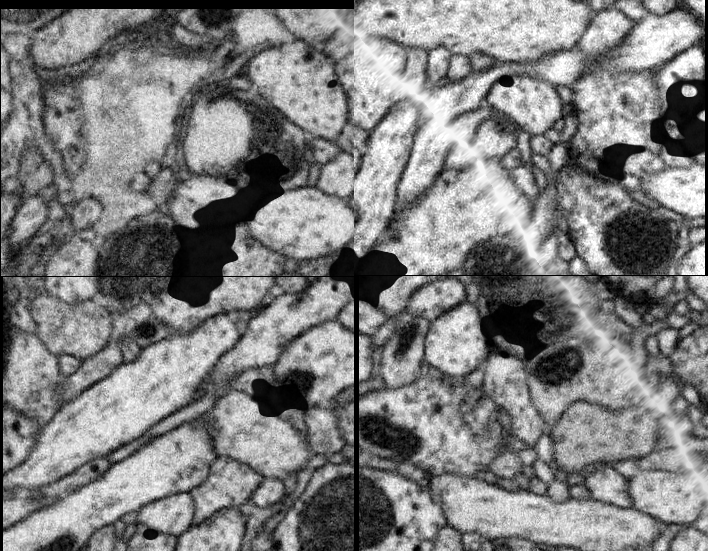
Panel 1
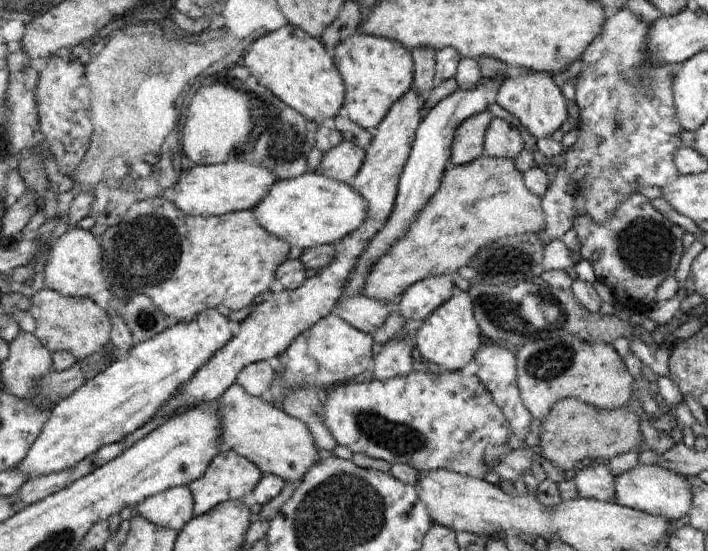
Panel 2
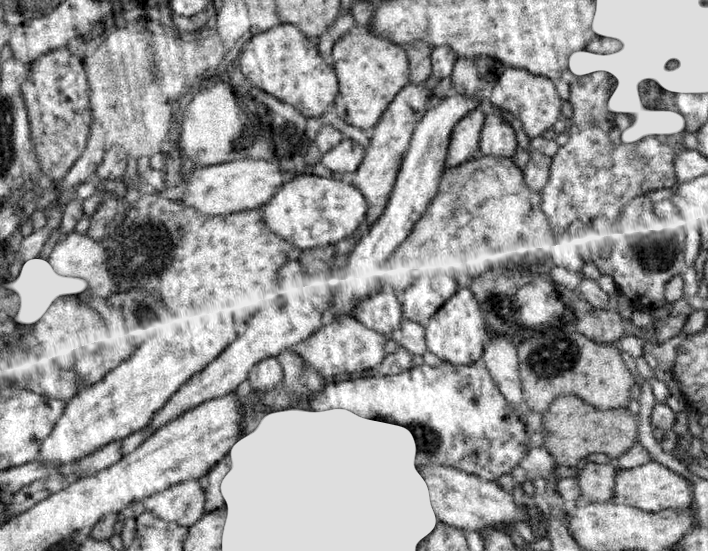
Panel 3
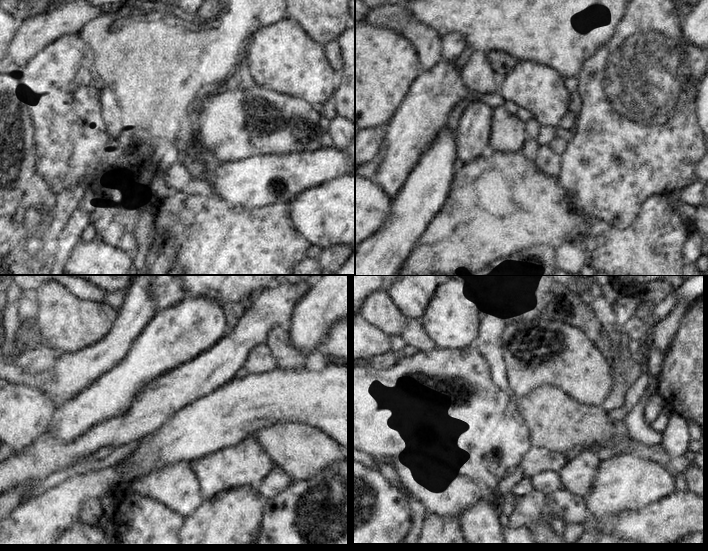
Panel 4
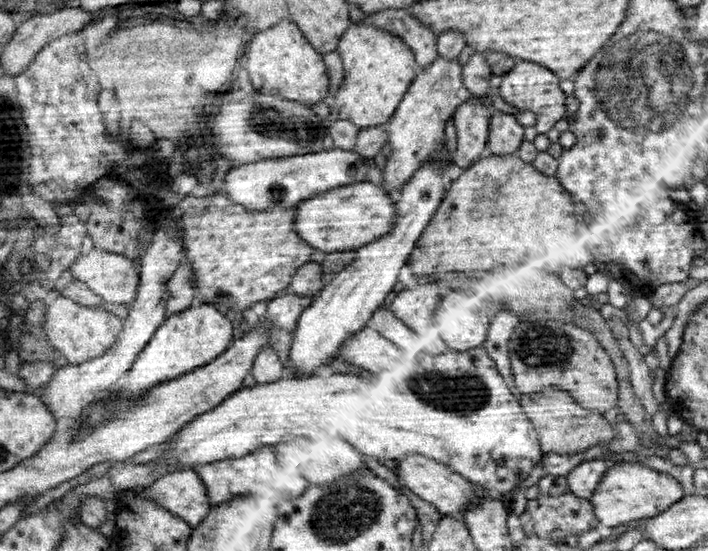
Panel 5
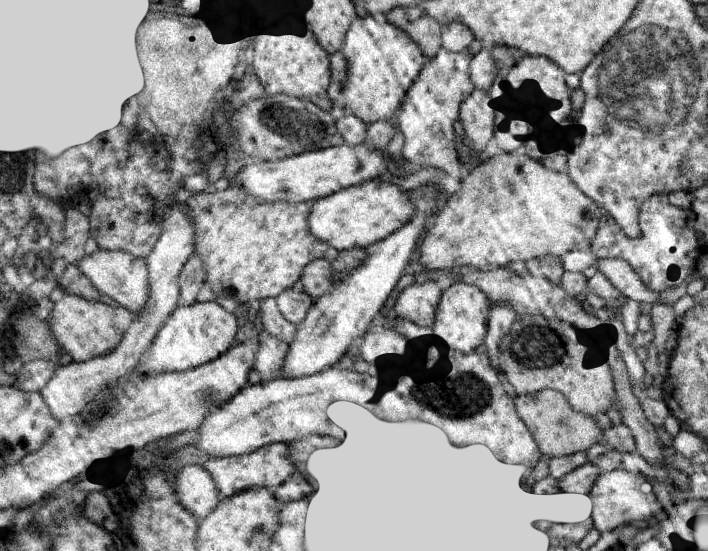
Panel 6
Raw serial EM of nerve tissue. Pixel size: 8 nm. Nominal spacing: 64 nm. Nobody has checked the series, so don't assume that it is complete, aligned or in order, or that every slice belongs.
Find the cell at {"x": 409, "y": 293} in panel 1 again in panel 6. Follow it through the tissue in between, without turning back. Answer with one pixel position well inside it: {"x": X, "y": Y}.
{"x": 509, "y": 208}

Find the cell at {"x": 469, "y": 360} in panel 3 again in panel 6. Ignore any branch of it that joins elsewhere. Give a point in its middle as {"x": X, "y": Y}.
{"x": 462, "y": 323}

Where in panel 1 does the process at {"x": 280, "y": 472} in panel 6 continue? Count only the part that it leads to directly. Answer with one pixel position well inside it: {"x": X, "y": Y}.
{"x": 230, "y": 484}

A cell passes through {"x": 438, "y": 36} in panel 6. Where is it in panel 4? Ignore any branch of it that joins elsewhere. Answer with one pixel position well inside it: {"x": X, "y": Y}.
{"x": 427, "y": 41}

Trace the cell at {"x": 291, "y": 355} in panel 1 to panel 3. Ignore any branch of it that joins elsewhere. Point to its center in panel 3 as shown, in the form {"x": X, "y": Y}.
{"x": 344, "y": 346}

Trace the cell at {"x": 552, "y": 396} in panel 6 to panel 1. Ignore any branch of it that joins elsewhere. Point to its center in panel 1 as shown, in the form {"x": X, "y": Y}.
{"x": 587, "y": 435}

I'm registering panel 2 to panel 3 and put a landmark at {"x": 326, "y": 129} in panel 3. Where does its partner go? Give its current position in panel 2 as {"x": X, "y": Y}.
{"x": 332, "y": 128}

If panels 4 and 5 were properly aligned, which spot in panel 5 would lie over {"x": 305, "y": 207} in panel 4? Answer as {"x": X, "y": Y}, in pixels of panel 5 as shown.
{"x": 301, "y": 212}

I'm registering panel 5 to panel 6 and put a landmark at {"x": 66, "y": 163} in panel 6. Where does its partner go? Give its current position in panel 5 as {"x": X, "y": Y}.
{"x": 62, "y": 166}

